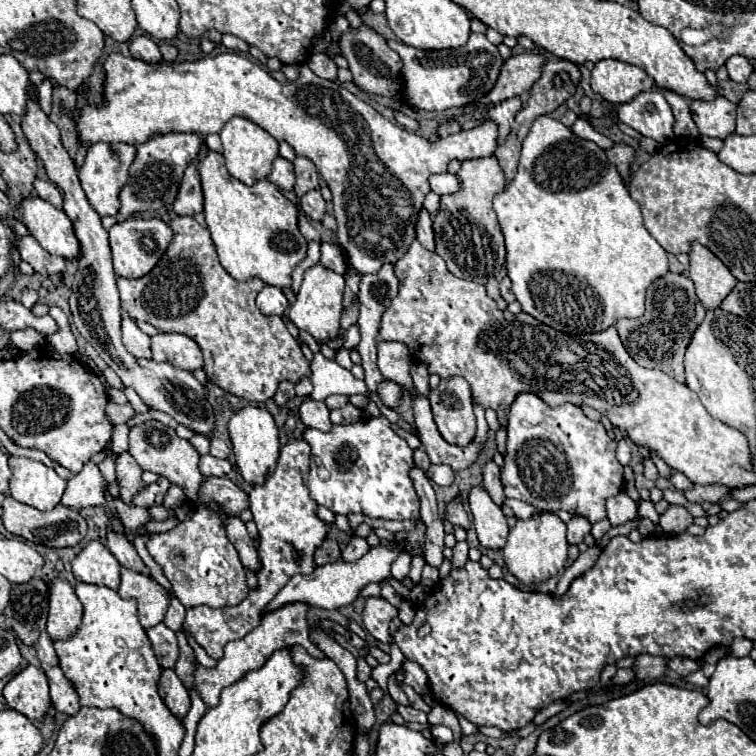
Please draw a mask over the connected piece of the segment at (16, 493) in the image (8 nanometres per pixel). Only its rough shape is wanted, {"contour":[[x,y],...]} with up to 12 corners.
{"contour":[[10,457],[10,497],[40,511],[60,503],[66,481],[52,467]]}

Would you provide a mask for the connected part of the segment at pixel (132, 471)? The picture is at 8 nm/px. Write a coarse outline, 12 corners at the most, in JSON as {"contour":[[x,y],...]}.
{"contour":[[130,453],[116,457],[116,477],[120,499],[132,497],[144,489],[142,469]]}

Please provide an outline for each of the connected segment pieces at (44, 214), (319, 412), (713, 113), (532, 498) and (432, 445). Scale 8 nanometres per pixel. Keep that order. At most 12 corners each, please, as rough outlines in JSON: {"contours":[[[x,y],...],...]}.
{"contours":[[[40,197],[20,203],[30,235],[50,253],[80,259],[74,225]],[[306,399],[298,415],[306,427],[330,431],[324,401]],[[726,97],[692,101],[700,135],[734,133],[736,105]],[[520,393],[504,495],[596,523],[622,491],[602,423]],[[414,397],[418,437],[432,463],[462,471],[488,441],[478,421],[474,441],[463,449],[442,439],[426,397]]]}

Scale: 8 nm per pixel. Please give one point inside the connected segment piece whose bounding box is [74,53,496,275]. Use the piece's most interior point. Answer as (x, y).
(378, 173)

